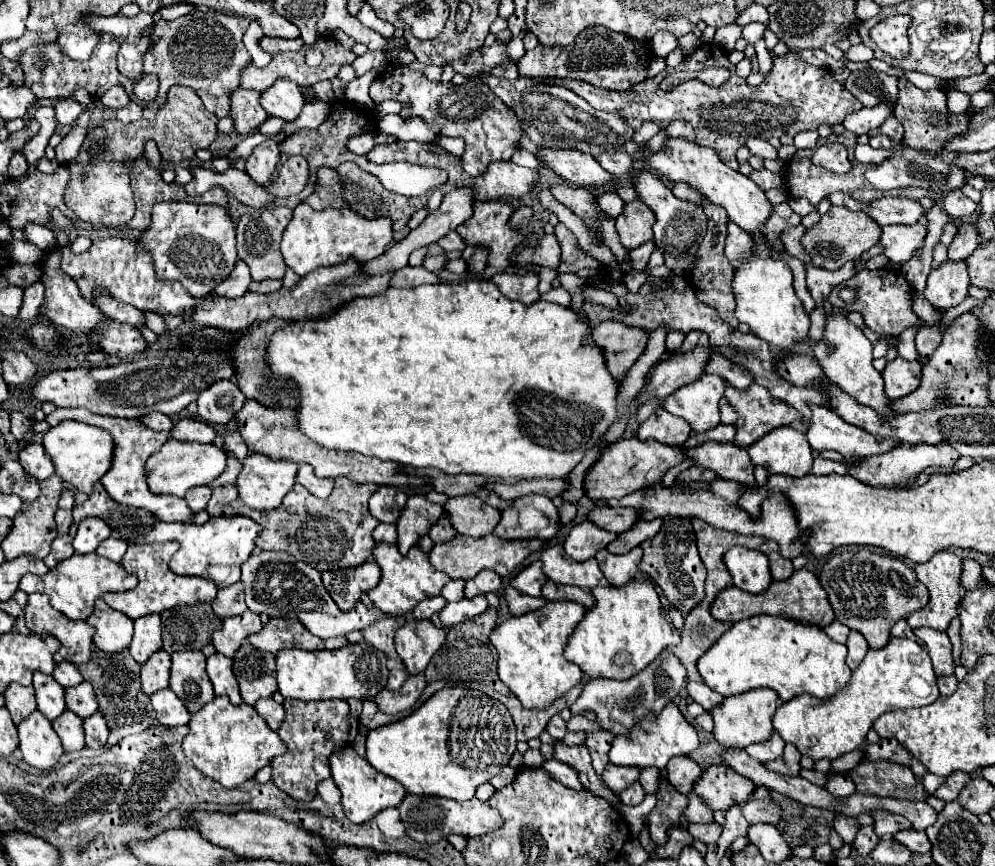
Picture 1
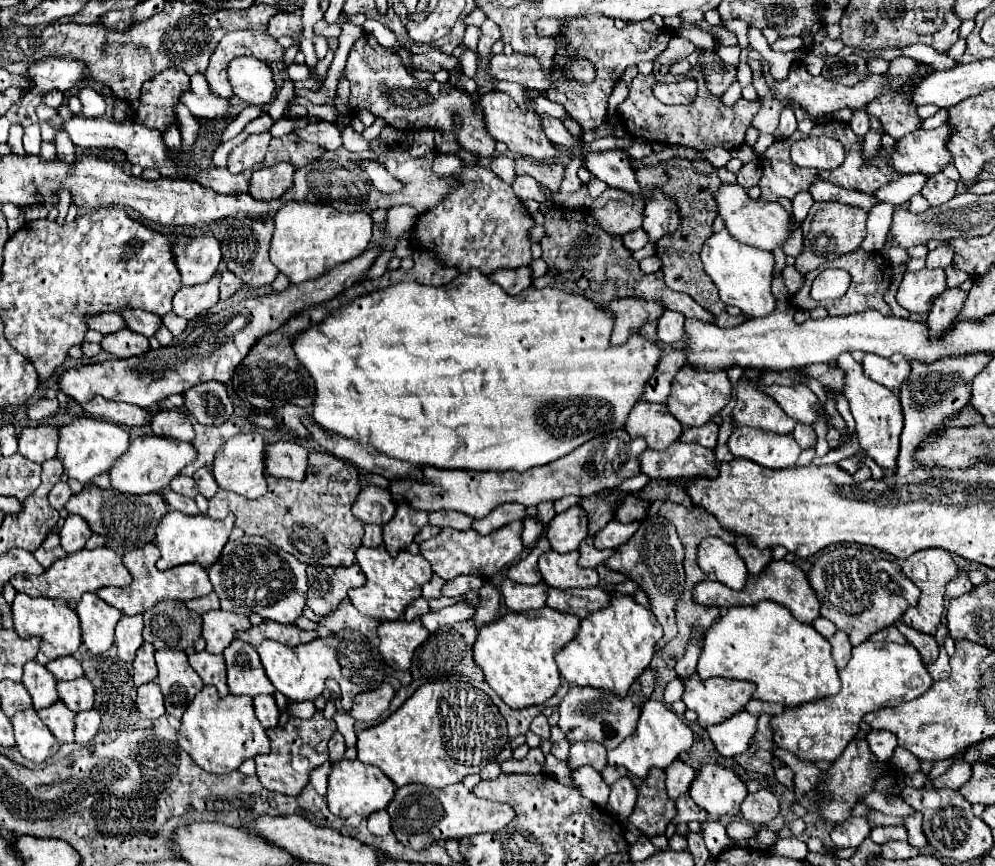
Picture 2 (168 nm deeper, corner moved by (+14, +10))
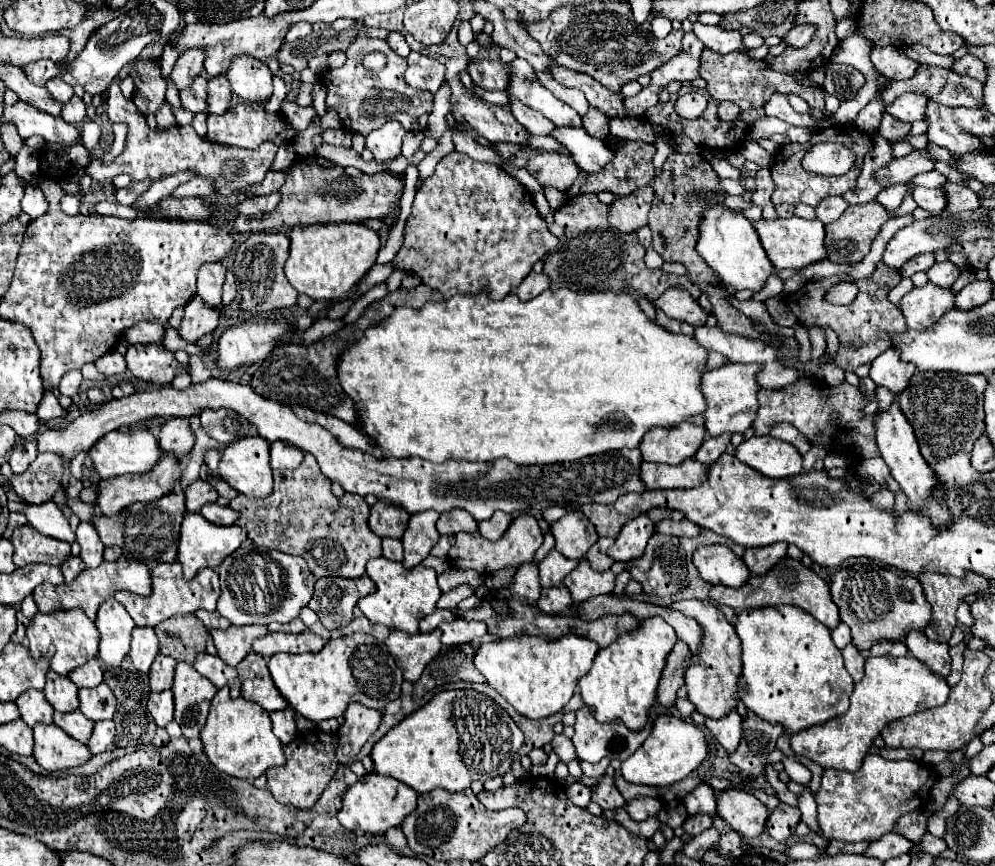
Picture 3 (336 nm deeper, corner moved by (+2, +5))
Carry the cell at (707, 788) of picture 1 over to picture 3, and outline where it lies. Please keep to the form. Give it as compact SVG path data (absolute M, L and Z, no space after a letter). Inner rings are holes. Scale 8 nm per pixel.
M724 791L718 799L718 815L742 837L758 837L766 831L768 809L752 793Z

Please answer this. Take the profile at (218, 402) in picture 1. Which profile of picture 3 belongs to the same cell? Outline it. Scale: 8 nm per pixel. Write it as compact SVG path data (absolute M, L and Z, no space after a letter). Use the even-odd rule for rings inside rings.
M218 409L218 411L204 411L200 415L200 423L206 429L206 433L216 439L220 445L228 445L236 439L242 439L248 435L250 423L230 409Z

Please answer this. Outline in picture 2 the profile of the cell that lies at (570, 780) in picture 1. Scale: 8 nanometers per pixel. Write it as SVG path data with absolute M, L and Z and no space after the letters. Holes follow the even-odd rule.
M530 748L528 756L522 758L522 760L516 760L516 758L510 758L506 762L502 762L502 770L504 772L530 772L530 774L538 774L538 772L544 772L546 768L546 762L544 762L544 754L540 748Z

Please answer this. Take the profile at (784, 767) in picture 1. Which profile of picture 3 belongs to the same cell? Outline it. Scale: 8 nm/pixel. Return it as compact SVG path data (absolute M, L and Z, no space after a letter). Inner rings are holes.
M748 711L748 715L742 721L740 745L734 753L728 755L730 761L750 775L762 775L764 765L768 763L768 755L774 751L782 731L784 727L770 725L756 713Z

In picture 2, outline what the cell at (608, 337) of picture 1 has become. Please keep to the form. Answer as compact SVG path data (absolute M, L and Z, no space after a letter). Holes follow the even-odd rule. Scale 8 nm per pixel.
M642 298L612 300L606 310L610 310L614 316L614 330L610 338L614 346L624 344L632 334L640 332L640 326L658 320L664 311L663 306L658 306L658 302L650 302Z

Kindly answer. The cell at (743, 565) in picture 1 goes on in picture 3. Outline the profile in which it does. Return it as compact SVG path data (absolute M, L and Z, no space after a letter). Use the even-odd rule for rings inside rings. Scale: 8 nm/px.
M706 545L694 551L694 565L700 577L712 585L722 583L730 587L740 587L750 575L746 563L726 545Z

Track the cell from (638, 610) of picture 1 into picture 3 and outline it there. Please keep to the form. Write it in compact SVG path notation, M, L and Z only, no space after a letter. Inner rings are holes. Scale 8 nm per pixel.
M650 617L644 619L638 629L620 635L610 647L600 649L590 673L578 681L580 695L590 707L594 719L600 723L620 719L630 731L640 731L648 721L648 713L656 699L660 673L674 643L676 631L662 617Z

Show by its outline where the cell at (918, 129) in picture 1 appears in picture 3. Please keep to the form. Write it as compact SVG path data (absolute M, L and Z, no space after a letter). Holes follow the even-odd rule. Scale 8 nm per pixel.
M886 115L882 117L882 123L878 127L878 133L888 139L890 143L896 143L896 141L902 141L906 139L906 135L910 133L910 123L902 123L898 119L894 119L892 115Z

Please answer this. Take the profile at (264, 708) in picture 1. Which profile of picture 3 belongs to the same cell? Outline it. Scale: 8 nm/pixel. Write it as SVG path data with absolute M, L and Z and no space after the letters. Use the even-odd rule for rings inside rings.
M290 707L270 713L270 719L274 723L274 735L286 745L290 741L294 741L296 737L296 723L294 723L294 711L290 711Z

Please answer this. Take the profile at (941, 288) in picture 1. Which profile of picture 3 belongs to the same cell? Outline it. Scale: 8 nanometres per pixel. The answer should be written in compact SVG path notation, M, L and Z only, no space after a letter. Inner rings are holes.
M932 283L912 289L900 301L900 311L906 319L906 327L924 331L932 327L950 307L954 307L954 293L950 289L932 287Z

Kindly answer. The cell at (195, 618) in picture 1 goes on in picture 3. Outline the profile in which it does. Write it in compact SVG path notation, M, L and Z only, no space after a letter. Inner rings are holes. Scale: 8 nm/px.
M196 615L170 617L162 625L154 627L154 631L158 635L160 641L158 647L162 655L170 655L178 661L194 663L196 655L206 651L208 631Z

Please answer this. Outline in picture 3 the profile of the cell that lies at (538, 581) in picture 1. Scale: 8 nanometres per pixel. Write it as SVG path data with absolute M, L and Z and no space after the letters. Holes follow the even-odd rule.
M552 549L544 561L538 565L540 569L540 585L542 587L558 587L562 585L562 579L580 563L580 559L566 559L564 555L560 555L556 549Z

